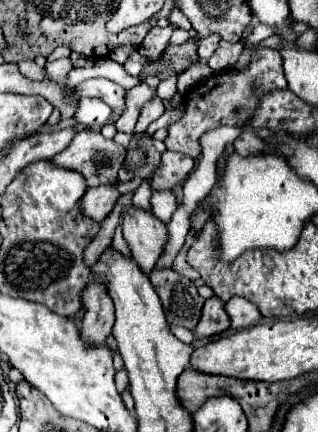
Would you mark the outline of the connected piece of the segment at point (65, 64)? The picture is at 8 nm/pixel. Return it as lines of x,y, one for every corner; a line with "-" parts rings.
66,57
66,59
58,59
58,61
52,61
52,63
46,63
48,79
52,79
52,81
58,83
58,85
62,85
64,89
68,89
68,85
66,85
66,77
68,77
68,73
70,73
72,69
74,69
74,67
72,67
70,57

